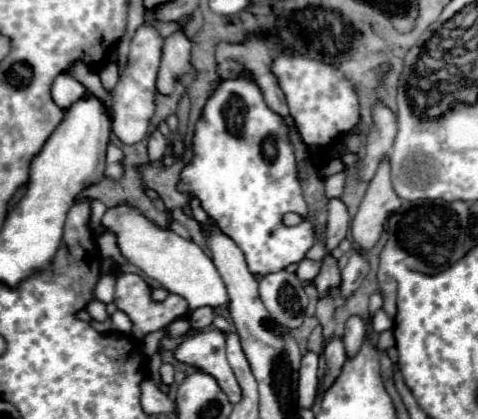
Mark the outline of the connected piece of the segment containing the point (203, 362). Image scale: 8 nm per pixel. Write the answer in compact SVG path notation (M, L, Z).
M206 331L206 333L188 333L184 341L176 349L176 357L182 363L194 365L204 373L210 373L222 391L228 395L230 403L238 403L242 399L240 385L226 361L224 353L224 335L220 331Z

